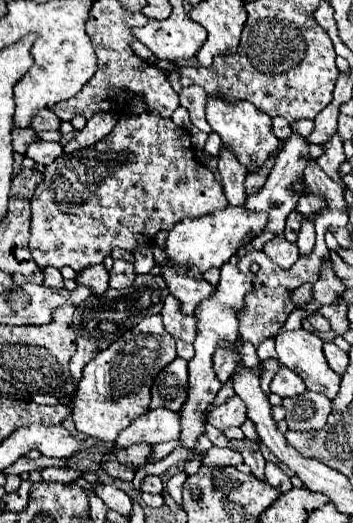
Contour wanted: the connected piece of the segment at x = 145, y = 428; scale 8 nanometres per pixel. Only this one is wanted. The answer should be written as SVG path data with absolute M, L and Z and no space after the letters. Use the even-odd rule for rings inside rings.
M155 409L147 411L139 419L135 419L125 431L121 431L115 439L115 445L129 447L133 443L161 443L173 441L181 435L181 413L171 409Z

